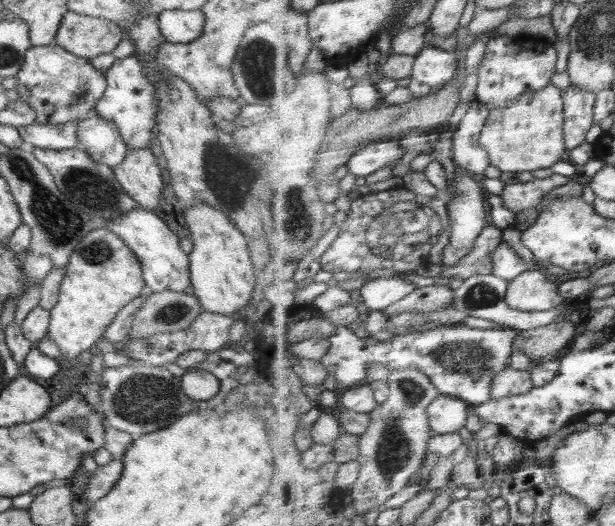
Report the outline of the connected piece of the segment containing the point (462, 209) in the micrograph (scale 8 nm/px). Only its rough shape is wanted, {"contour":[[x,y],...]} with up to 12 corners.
{"contour":[[457,169],[443,266],[471,257],[491,223],[488,192]]}

